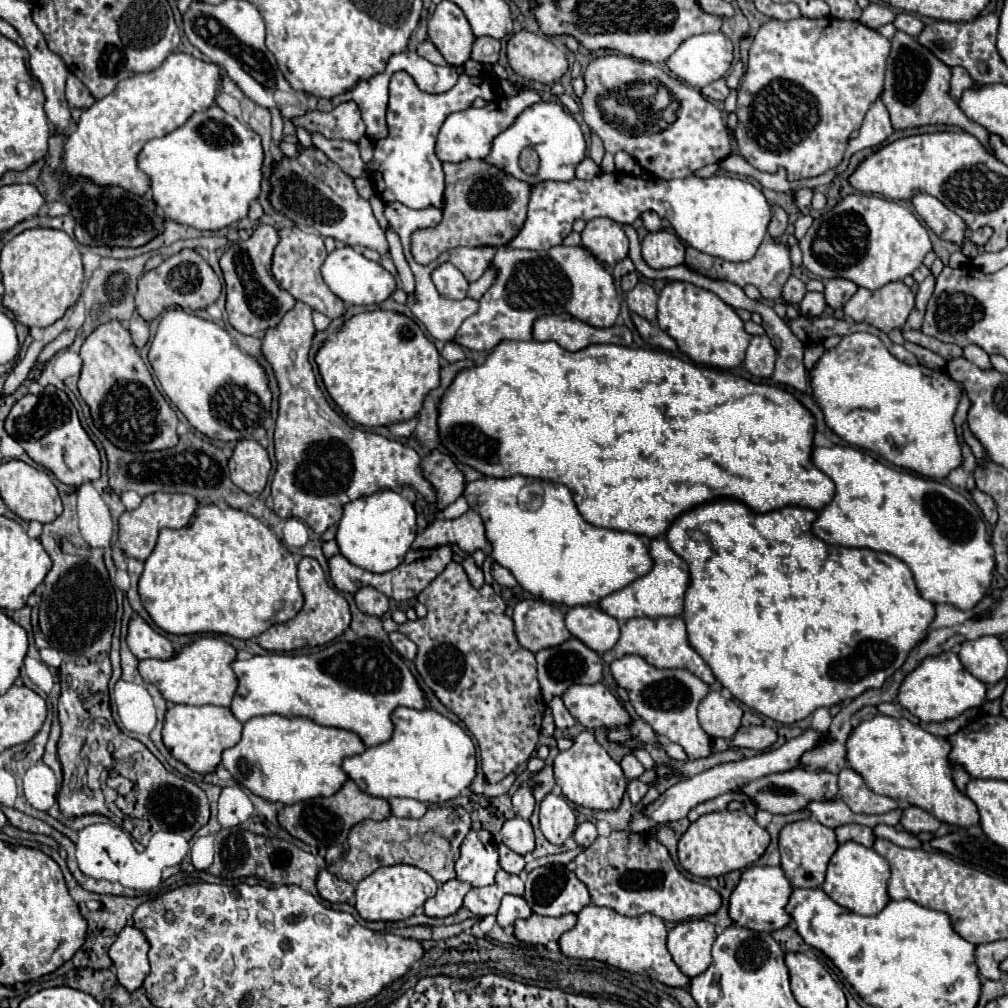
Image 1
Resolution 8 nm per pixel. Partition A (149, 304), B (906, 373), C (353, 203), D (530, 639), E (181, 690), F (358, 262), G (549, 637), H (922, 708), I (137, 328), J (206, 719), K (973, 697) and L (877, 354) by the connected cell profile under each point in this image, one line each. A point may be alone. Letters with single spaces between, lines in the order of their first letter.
A
B L
C
D G
E
F
H K
I
J

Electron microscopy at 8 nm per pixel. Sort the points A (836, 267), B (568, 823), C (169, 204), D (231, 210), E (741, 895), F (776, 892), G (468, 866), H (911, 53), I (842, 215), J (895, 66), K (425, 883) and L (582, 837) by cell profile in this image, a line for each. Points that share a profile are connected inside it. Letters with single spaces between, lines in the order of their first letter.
A I
B
C D
E F
G
H J
K
L

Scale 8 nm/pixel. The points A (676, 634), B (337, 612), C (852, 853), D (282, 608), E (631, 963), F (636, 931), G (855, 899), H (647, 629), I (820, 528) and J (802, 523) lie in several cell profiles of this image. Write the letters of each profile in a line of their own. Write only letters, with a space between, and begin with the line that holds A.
A H
B
C G
D
E F
I
J

